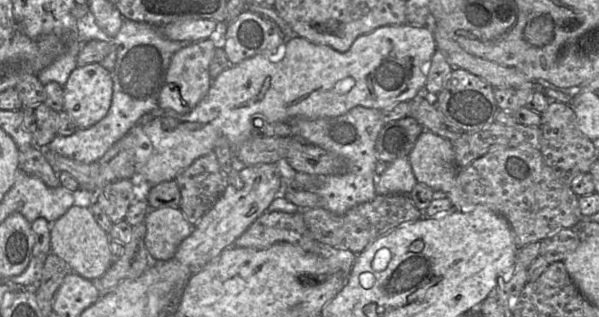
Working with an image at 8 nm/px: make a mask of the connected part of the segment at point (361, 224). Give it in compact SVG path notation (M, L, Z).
M377 194L370 201L363 202L343 214L335 214L318 207L303 211L303 220L313 237L339 249L348 249L354 254L361 253L377 238L405 223L421 219L423 213L406 194Z

